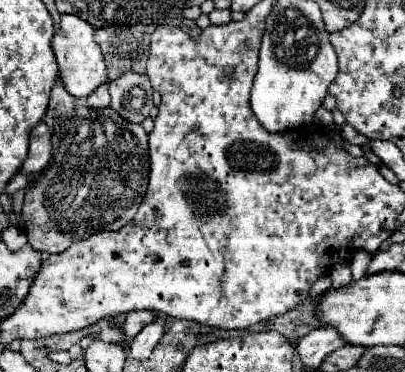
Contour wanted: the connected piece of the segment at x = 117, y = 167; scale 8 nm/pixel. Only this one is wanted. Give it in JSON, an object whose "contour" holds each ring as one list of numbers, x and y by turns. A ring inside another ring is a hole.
{"contour":[[76,106,72,122,68,126,68,134,60,140,60,146,54,152,54,160,40,174,40,178,26,188,22,218,26,222,24,230,28,236,28,244,38,252,60,254,72,242,90,238,96,232,120,230,134,218,138,204,146,194,148,174,150,174,148,132,142,128,142,124,120,118,120,114,116,114,110,106,104,110]]}

